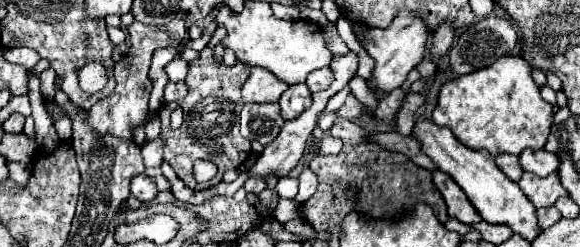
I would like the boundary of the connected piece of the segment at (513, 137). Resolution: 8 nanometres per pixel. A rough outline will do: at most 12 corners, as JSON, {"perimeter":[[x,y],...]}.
{"perimeter":[[507,55],[443,83],[433,121],[469,149],[541,149],[553,109]]}

